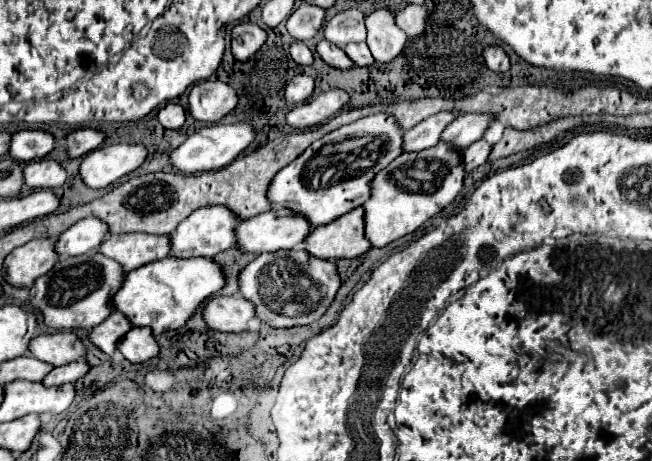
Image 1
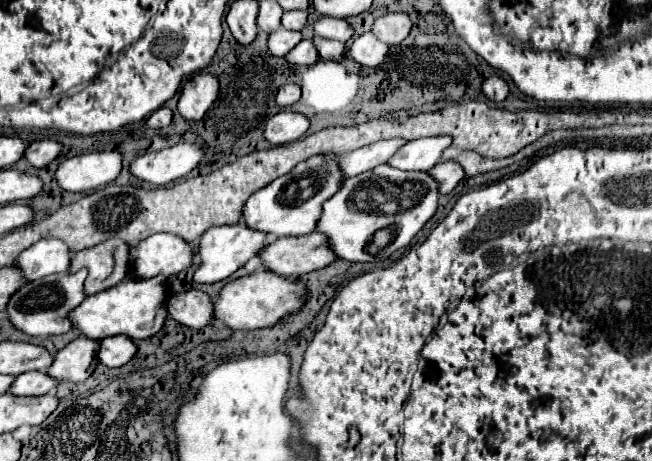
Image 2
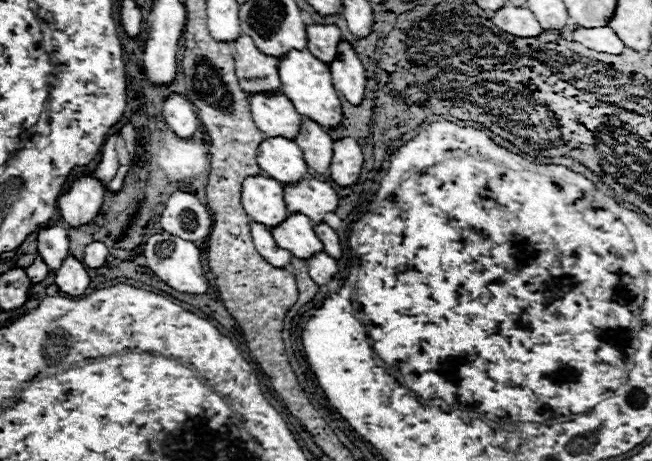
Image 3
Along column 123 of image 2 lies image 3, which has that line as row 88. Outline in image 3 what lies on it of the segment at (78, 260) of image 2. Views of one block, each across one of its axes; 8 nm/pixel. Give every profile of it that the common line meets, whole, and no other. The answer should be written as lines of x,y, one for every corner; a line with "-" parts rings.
248,36
236,40
236,74
240,78
240,88
246,94
278,92
282,82
278,76
278,60
264,56

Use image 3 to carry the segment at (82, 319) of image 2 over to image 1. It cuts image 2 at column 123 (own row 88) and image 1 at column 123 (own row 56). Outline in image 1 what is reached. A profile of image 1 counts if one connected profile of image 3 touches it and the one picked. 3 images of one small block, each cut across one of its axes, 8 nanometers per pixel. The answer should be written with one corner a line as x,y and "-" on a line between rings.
166,256
164,260
156,260
146,264
144,268
136,268
126,274
122,288
112,298
112,306
116,312
122,312
132,326
148,326
152,334
158,336
168,330
176,330
188,322
188,318
196,312
196,308
220,288
224,288
224,272
210,258
176,258

